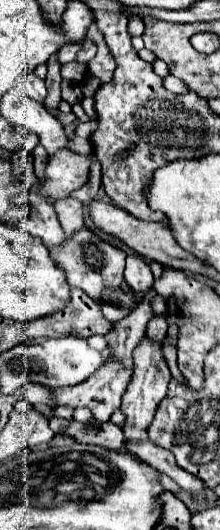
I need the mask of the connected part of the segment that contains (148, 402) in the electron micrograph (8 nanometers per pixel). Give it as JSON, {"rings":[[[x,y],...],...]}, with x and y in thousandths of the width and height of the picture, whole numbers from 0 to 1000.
{"rings":[[[645,642],[645,649],[609,660],[609,709],[591,717],[591,728],[555,751],[555,777],[573,781],[573,800],[564,800],[564,815],[600,815],[600,830],[664,830],[673,819],[673,804],[700,789],[700,777],[718,770],[718,758],[755,747],[764,736],[764,721],[773,721],[773,698],[755,691],[755,679],[736,675],[736,657],[709,645],[682,642]]]}

